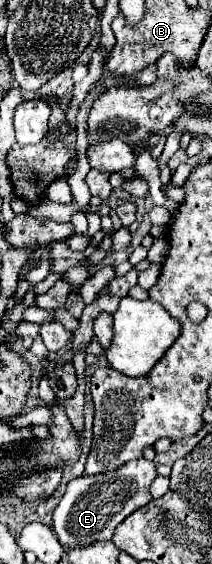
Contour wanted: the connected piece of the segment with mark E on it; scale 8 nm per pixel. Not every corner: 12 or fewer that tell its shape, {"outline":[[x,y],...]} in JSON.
{"outline":[[139,458],[79,476],[53,510],[65,548],[109,542],[151,502],[155,464]]}

